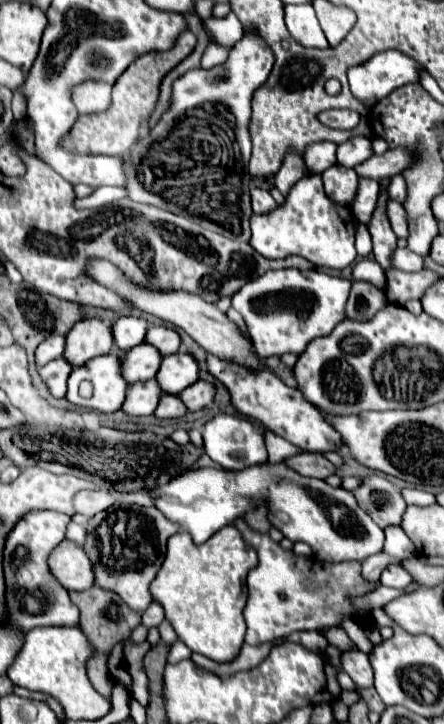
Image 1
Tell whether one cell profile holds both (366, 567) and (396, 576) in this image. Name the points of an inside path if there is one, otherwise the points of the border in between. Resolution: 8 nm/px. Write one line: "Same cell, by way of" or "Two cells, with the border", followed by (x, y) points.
Two cells, with the border (378, 581), (382, 569), (385, 569), (386, 565), (392, 563), (400, 564)

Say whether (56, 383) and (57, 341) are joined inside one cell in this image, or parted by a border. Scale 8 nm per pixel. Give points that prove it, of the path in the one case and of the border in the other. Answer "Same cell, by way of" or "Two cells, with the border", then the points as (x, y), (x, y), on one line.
Two cells, with the border (39, 367), (45, 366), (45, 364), (48, 364), (49, 362), (51, 362), (51, 360), (56, 360), (57, 358), (62, 357)

